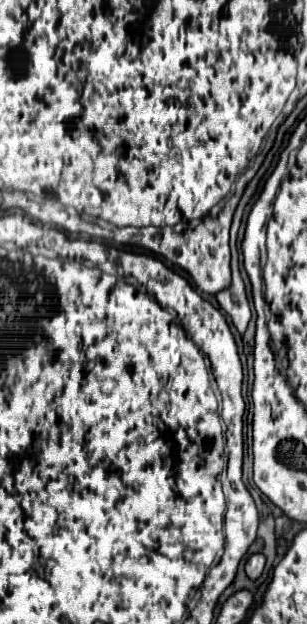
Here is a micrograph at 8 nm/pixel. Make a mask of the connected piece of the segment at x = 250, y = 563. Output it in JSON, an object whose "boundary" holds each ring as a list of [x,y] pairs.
{"boundary":[[[253,553],[253,555],[249,555],[249,559],[245,563],[245,573],[249,579],[257,579],[261,575],[263,567],[265,567],[265,557],[261,553]]]}

